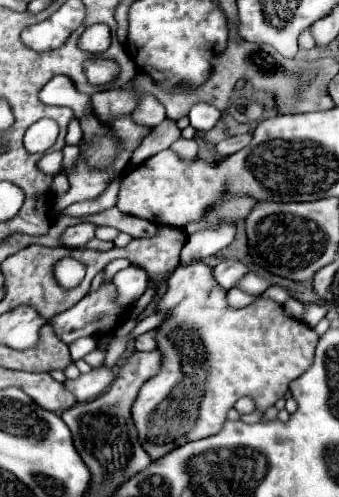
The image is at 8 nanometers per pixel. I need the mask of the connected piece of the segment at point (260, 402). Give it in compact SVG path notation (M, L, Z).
M200 260L180 264L174 270L158 310L168 312L168 318L160 324L158 334L158 348L164 356L162 370L140 388L132 404L132 420L136 424L140 444L152 460L162 458L162 454L168 454L186 442L216 434L222 428L228 410L242 396L252 396L256 408L262 410L274 406L276 400L288 392L290 382L300 378L312 366L318 342L312 328L304 322L288 318L280 304L262 296L246 308L230 308L226 304L226 292L212 280L212 270Z

